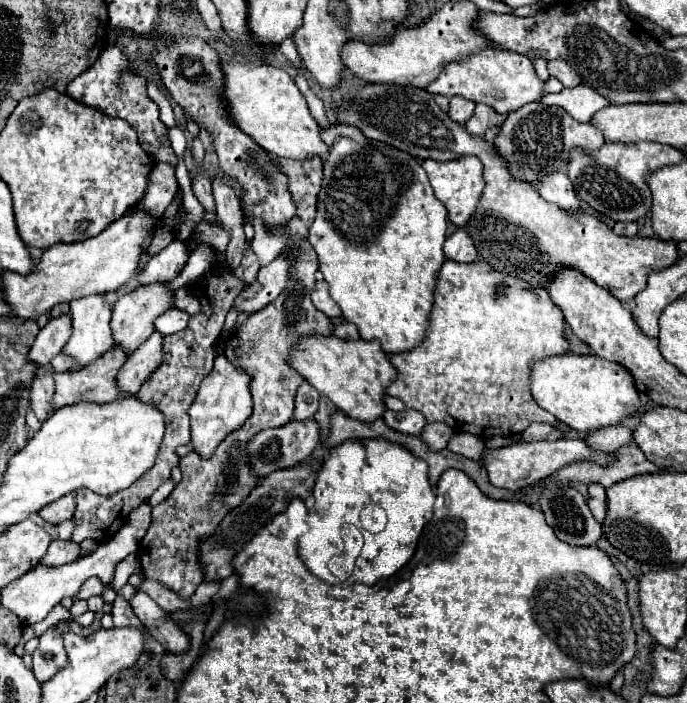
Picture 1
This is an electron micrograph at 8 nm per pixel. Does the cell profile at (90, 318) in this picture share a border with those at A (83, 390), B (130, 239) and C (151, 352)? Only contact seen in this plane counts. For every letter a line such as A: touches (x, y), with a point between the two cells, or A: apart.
A: touches (98, 357)
B: touches (86, 295)
C: apart

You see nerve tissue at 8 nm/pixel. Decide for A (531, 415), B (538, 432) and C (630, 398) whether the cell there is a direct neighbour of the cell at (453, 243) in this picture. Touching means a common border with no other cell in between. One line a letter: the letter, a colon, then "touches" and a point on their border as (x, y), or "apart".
A: touches (461, 262)
B: apart
C: apart

